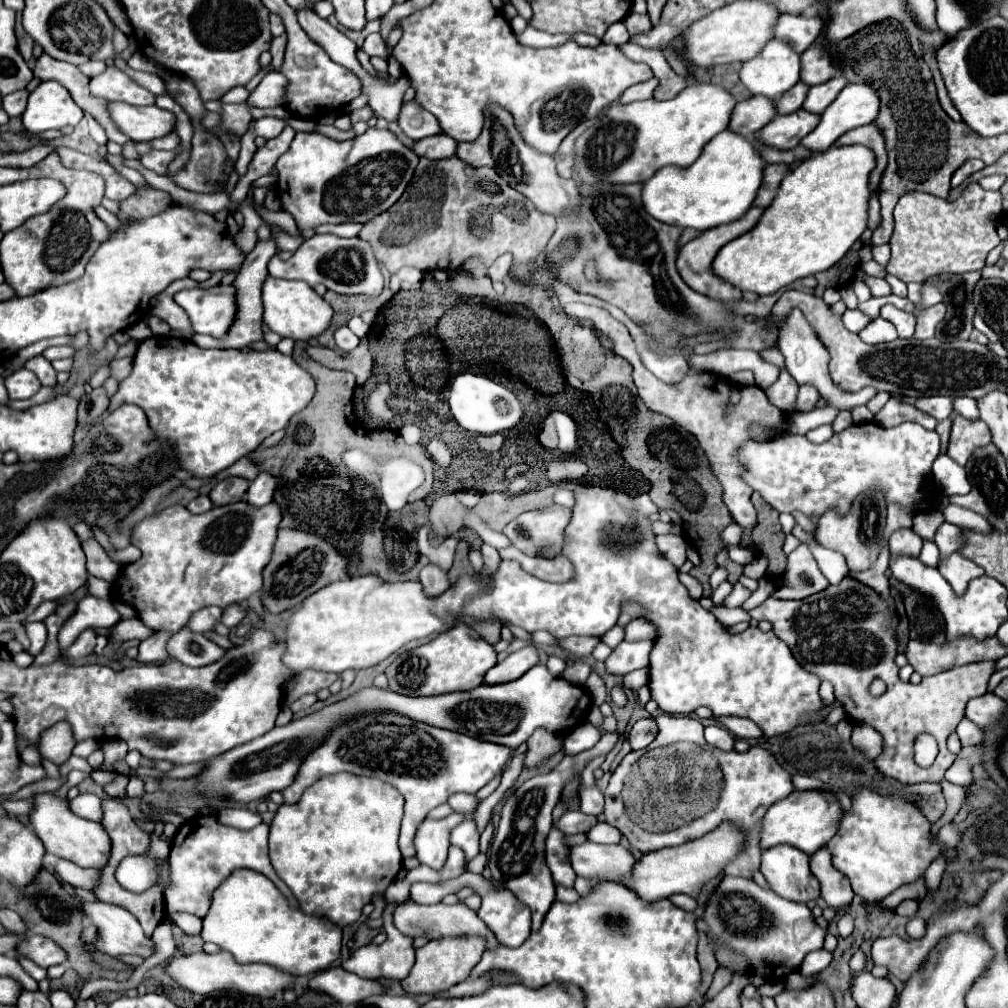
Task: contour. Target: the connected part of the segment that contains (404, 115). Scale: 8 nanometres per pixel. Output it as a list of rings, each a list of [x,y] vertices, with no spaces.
[[[408,101],[402,105],[398,125],[404,131],[404,135],[414,141],[418,141],[420,137],[426,137],[426,135],[442,135],[444,133],[440,129],[440,123],[436,121],[436,117],[414,101]]]

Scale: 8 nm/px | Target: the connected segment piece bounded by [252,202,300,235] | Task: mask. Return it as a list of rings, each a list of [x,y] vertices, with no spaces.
[[[252,202],[252,207],[267,223],[281,227],[290,235],[300,235],[297,225],[294,225],[293,217],[288,212],[282,210],[274,212],[265,208],[264,205],[257,207],[254,202]]]

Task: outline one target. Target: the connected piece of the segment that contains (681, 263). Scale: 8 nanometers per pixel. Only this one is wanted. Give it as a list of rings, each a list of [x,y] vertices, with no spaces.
[[[750,207],[750,209],[744,213],[744,217],[740,217],[738,221],[732,221],[732,223],[728,223],[728,225],[718,225],[716,229],[708,229],[708,231],[704,231],[702,235],[698,235],[696,239],[692,239],[690,243],[686,243],[686,245],[678,251],[678,259],[676,259],[676,267],[678,267],[680,277],[682,277],[694,291],[704,293],[704,295],[710,297],[710,299],[725,302],[742,299],[742,293],[740,293],[738,289],[732,289],[732,285],[728,285],[728,283],[724,283],[722,279],[718,279],[716,275],[712,275],[712,259],[716,257],[718,249],[724,247],[728,241],[732,241],[732,239],[744,235],[746,231],[750,231],[750,229],[758,223],[762,211],[764,211],[764,209],[760,209],[760,207]]]

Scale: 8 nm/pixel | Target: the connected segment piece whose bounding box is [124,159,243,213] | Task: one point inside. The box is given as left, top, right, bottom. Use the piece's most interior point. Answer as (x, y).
(210, 202)

